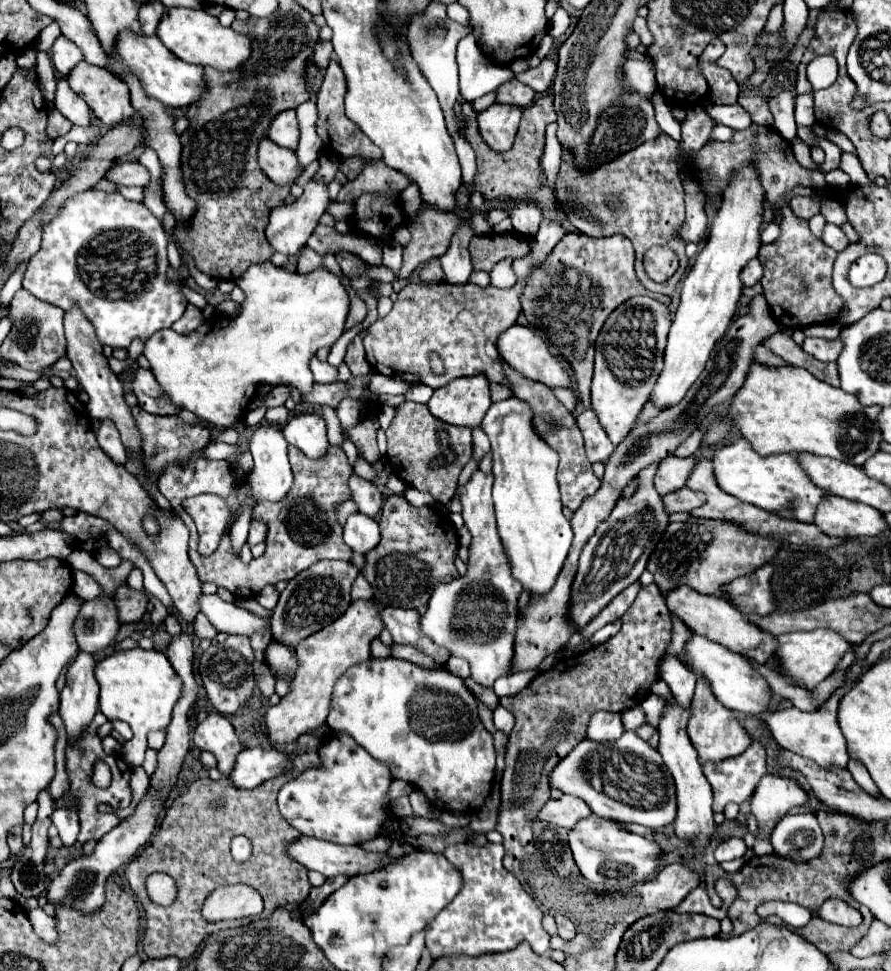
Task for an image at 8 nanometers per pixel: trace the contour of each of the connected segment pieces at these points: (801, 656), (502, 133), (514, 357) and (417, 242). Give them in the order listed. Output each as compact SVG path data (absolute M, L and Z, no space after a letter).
M817 629L811 633L785 633L777 637L777 649L775 649L775 667L773 671L779 673L789 685L797 687L809 687L813 689L817 683L829 677L829 671L837 665L837 659L841 659L843 651L849 649L851 643L841 639L835 631Z
M493 103L489 109L481 111L477 121L479 121L479 133L483 141L493 151L507 151L517 135L521 115L523 109L519 105Z
M511 325L507 331L503 331L497 337L497 351L501 355L501 359L515 369L517 373L533 379L533 381L541 381L547 387L571 387L571 379L563 367L563 363L551 355L548 343L543 339L533 327L525 327L525 325Z
M433 207L423 209L421 215L407 219L407 229L413 239L403 247L403 265L399 269L399 279L409 277L419 263L427 263L435 257L445 255L451 245L451 237L461 227L461 217L453 211L437 211Z

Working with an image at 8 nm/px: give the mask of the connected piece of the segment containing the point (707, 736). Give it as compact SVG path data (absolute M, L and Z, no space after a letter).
M697 679L697 687L695 687L695 695L693 695L693 715L687 723L687 733L689 733L693 747L699 753L701 763L725 761L729 757L741 755L751 745L751 739L749 739L747 731L743 729L743 725L735 719L735 715L727 707L723 707L713 697L709 687L705 687L705 683L701 683L701 679Z

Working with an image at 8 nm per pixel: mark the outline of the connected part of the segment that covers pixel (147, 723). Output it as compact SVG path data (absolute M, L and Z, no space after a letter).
M129 649L105 657L97 665L97 681L101 685L99 709L107 715L109 721L121 719L127 721L133 729L133 739L126 741L121 750L123 760L131 767L141 766L147 750L147 733L165 731L171 723L173 707L181 697L183 681L171 667L167 655L145 649Z

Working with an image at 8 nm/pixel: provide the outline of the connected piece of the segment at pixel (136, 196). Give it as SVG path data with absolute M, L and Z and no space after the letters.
M119 186L118 191L126 198L132 201L143 201L144 193L142 187Z

